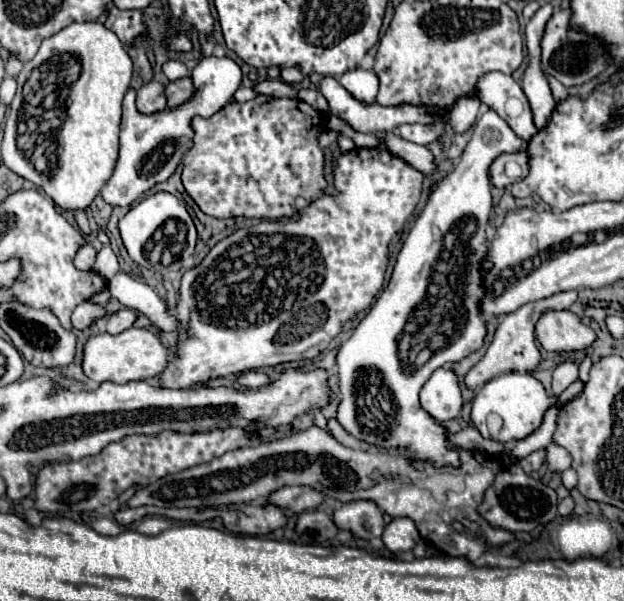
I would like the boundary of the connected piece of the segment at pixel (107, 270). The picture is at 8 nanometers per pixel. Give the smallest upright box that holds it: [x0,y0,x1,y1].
[92,231,120,282]

